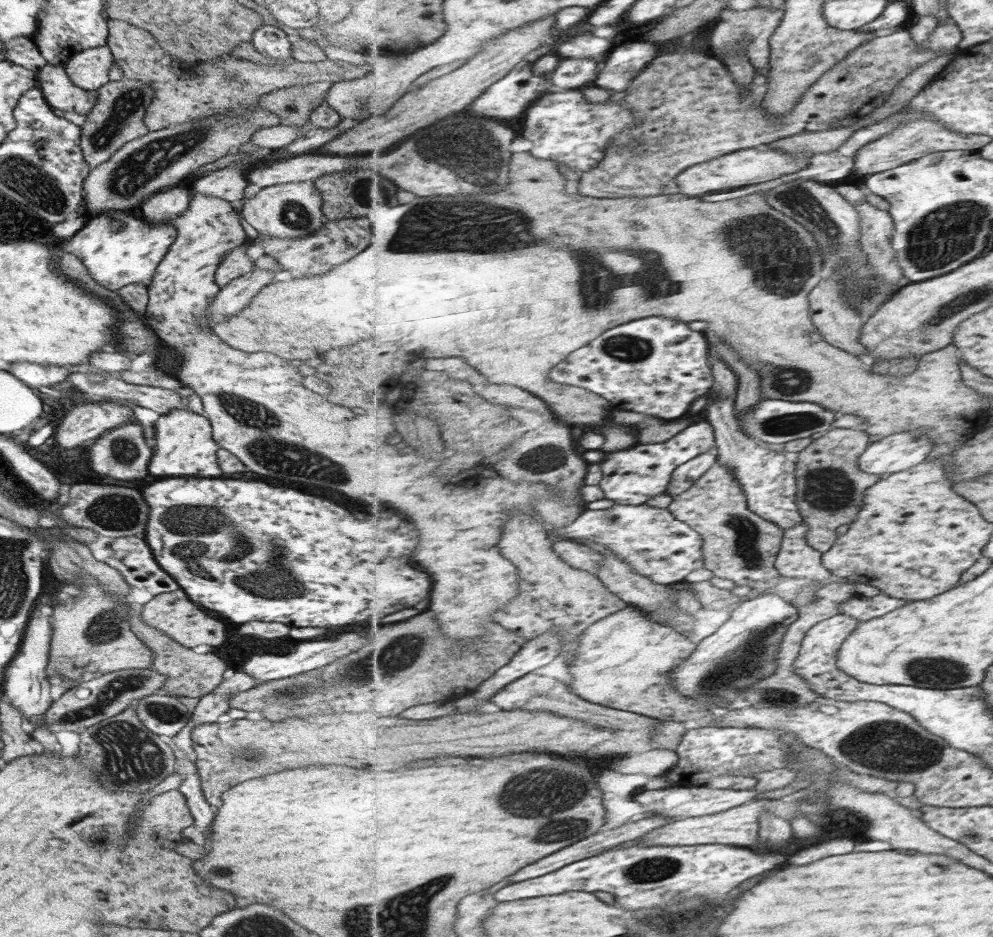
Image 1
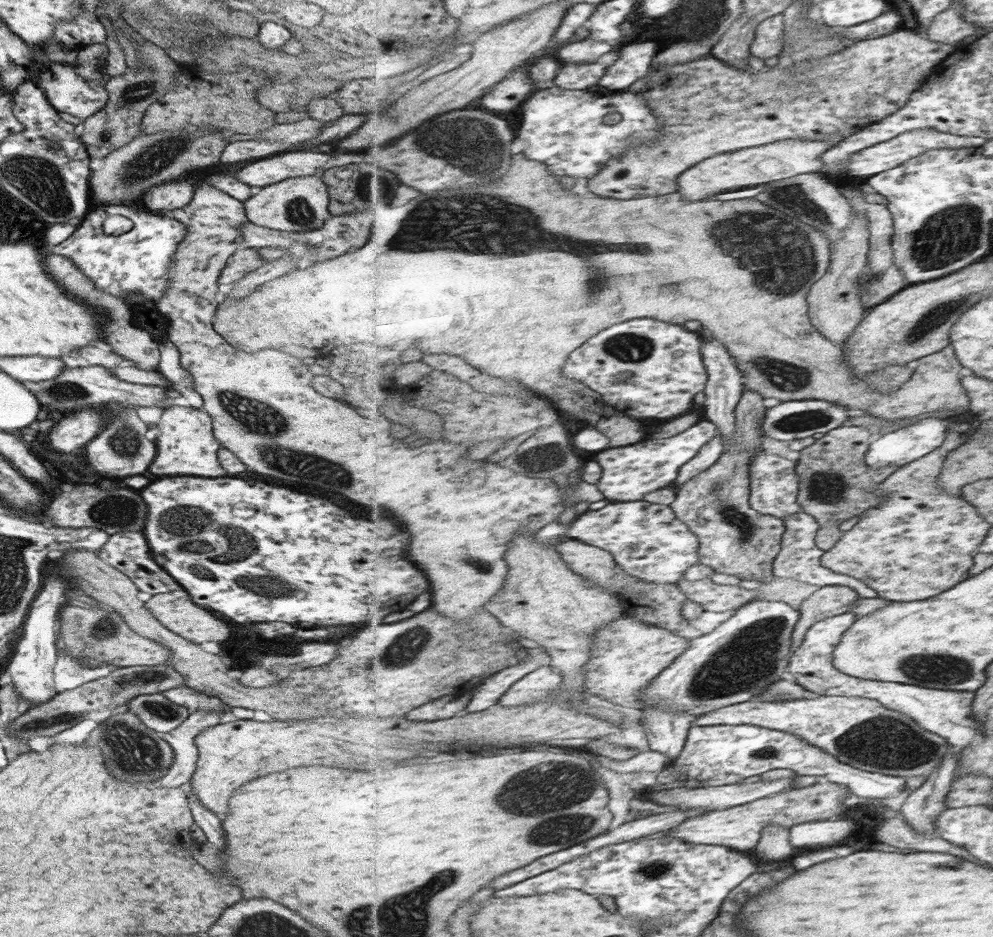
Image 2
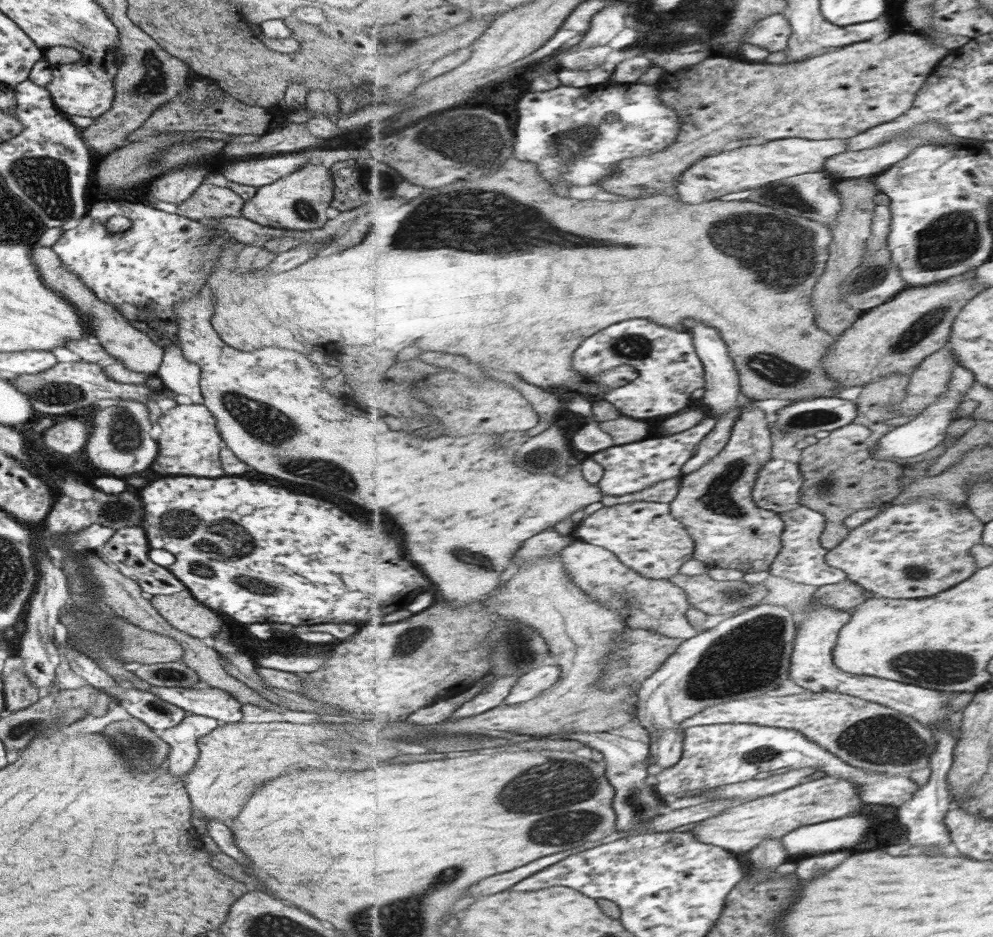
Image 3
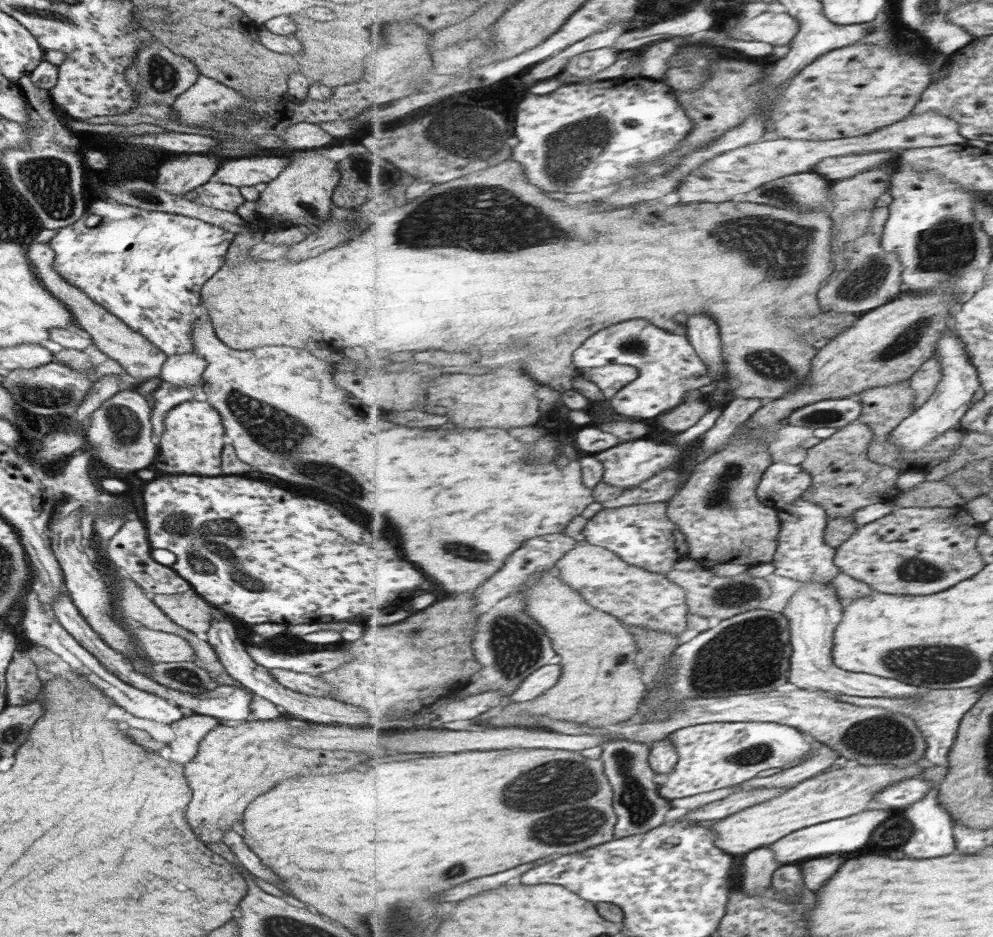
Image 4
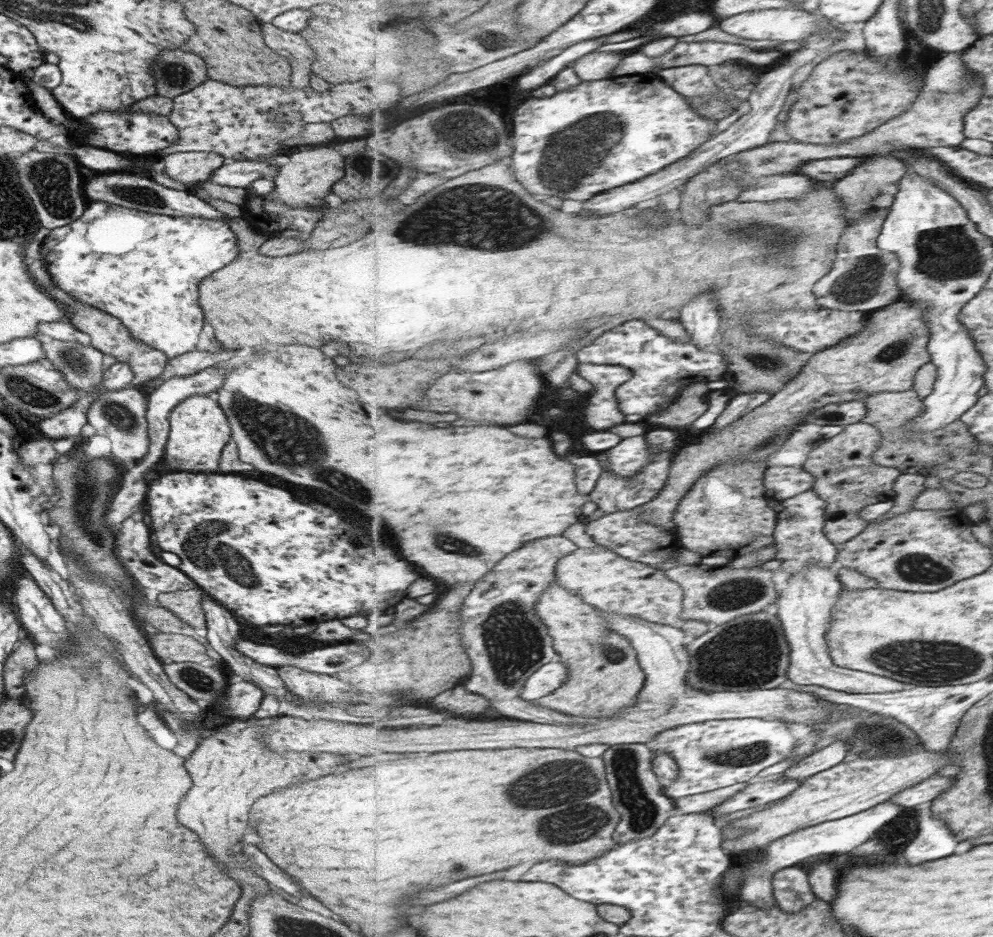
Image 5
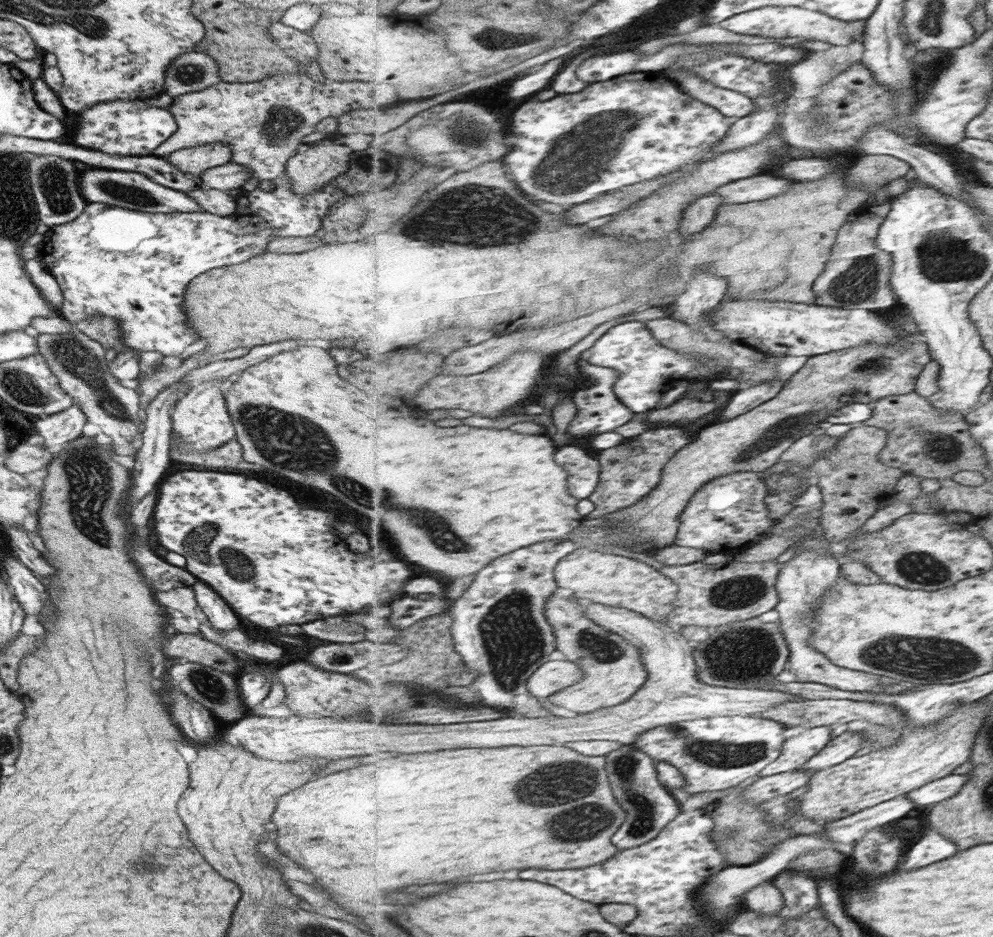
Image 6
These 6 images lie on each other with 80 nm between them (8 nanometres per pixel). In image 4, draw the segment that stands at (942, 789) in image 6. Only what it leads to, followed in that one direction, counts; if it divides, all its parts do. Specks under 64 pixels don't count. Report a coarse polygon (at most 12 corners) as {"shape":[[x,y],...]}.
{"shape":[[918,777],[876,796],[875,806],[902,811],[939,783]]}

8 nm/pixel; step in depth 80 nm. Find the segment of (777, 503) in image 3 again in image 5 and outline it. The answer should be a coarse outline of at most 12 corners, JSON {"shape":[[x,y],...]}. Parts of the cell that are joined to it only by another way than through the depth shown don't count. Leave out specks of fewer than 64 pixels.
{"shape":[[769,466],[766,496],[783,502],[816,485],[805,468]]}

